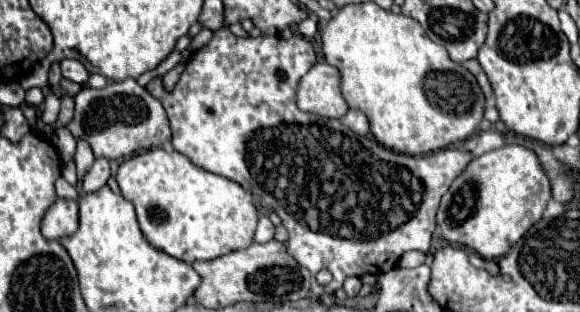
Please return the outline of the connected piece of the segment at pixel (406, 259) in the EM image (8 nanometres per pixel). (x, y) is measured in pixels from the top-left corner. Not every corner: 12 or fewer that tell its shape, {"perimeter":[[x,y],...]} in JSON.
{"perimeter":[[409,251],[401,257],[399,267],[417,267],[425,263],[425,253]]}

